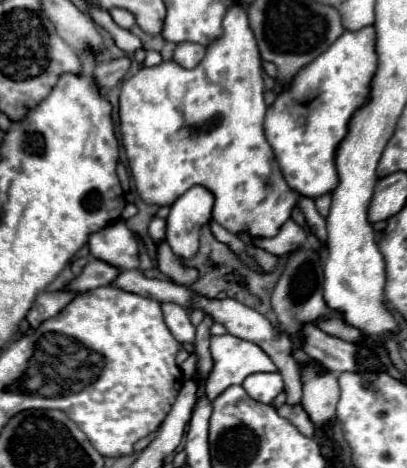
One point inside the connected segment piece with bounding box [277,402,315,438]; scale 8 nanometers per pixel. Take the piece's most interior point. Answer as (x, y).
(296, 415)

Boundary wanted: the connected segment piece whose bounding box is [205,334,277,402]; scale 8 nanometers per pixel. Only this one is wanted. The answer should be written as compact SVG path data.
M233 334L223 336L211 336L211 356L215 360L215 366L207 378L205 384L205 396L213 402L225 388L233 384L241 384L249 374L255 372L277 372L277 366L271 362L271 358L253 342L247 342L243 338L235 338Z

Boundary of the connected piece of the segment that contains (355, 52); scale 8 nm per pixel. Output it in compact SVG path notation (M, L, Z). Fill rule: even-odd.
M365 26L361 30L345 30L327 52L307 64L293 80L289 90L283 90L277 100L267 108L265 116L265 136L271 144L279 168L287 180L287 184L309 198L319 198L337 188L339 176L335 168L335 152L343 138L347 136L347 126L353 114L369 102L371 80L377 70L377 52L375 52L375 30L373 26Z

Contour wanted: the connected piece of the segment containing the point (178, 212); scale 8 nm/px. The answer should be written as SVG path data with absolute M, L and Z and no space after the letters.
M205 186L189 188L167 216L167 244L179 258L193 258L199 248L201 226L211 220L213 194Z

